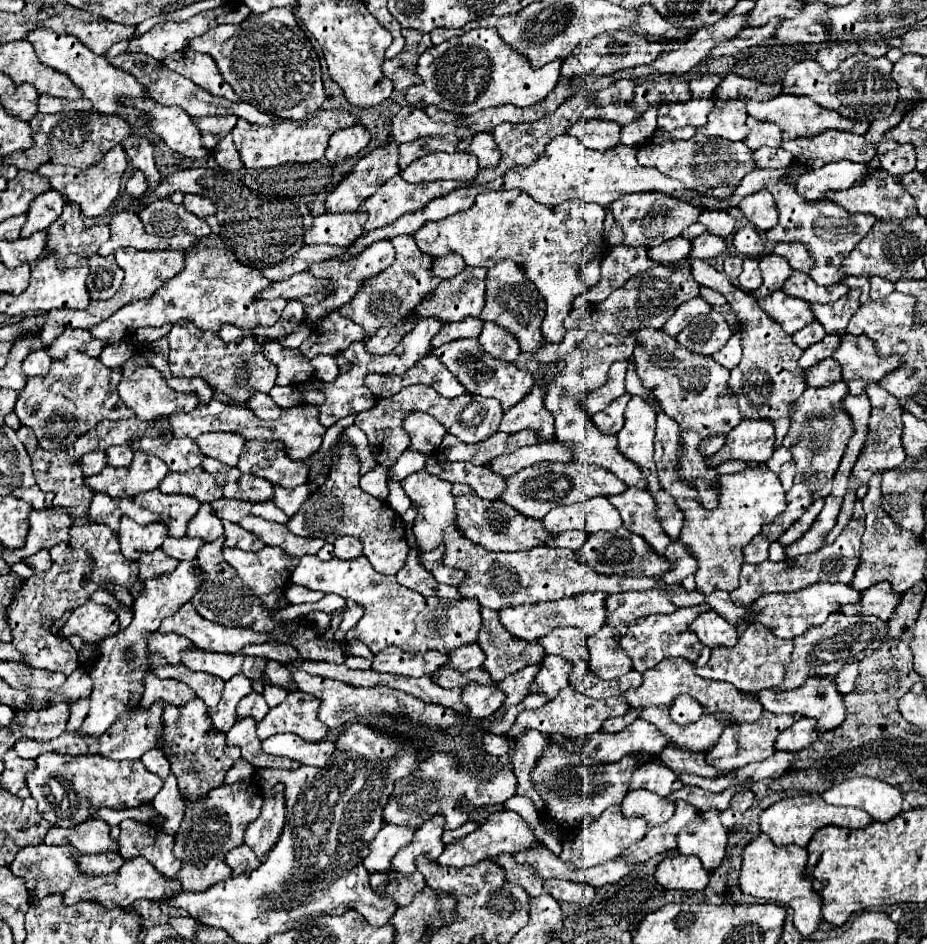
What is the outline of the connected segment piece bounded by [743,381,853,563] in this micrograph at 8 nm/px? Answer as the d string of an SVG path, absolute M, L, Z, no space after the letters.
M843 381L837 385L817 387L817 389L807 387L803 395L793 403L791 427L783 437L783 445L793 453L799 477L795 479L795 485L787 491L787 509L781 515L777 515L777 519L769 523L757 537L753 537L751 543L743 549L745 563L763 563L767 559L769 545L777 541L805 513L805 509L815 499L827 497L831 493L831 479L839 467L847 441L853 435L853 425L849 421L849 415L841 409L841 397L845 397L845 393L849 393L849 389Z

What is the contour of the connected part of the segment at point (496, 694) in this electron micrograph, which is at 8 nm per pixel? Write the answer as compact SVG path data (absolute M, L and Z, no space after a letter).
M467 683L463 687L463 697L465 697L465 705L469 705L469 709L473 709L473 717L489 717L493 715L505 701L505 693L499 689L497 683L491 685L481 685L481 683Z

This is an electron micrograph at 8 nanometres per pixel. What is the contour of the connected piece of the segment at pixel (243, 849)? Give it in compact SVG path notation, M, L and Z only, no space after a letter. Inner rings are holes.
M241 845L227 853L227 865L233 869L233 875L239 875L243 871L255 869L257 865L261 865L261 861L257 861L257 855L253 853L253 849L249 849L247 845Z

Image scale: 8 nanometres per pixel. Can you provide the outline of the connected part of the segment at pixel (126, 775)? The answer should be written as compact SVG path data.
M43 753L35 759L37 767L27 773L27 785L31 797L37 801L39 813L57 827L73 827L93 815L99 807L123 809L123 807L139 807L149 803L161 789L161 777L147 771L141 761L109 761L101 755L63 755L63 753Z

